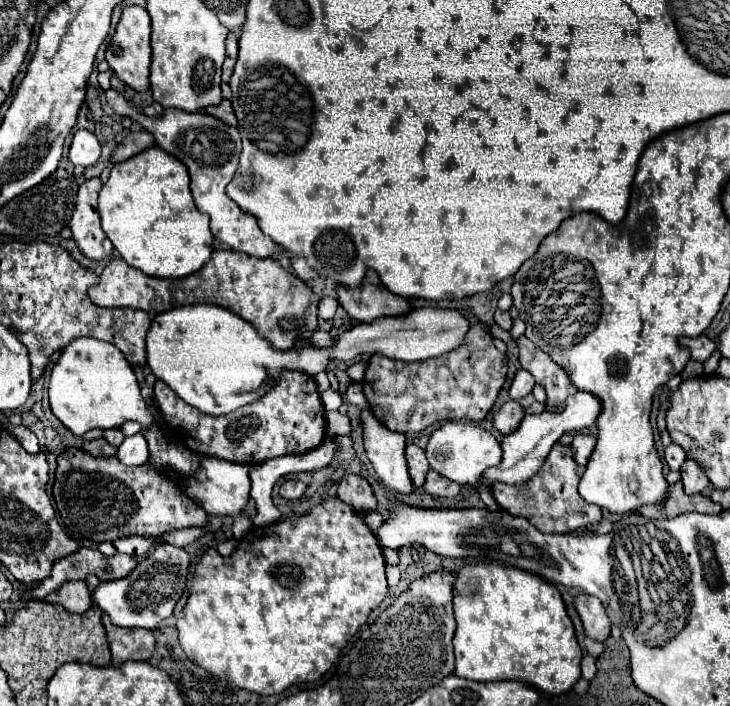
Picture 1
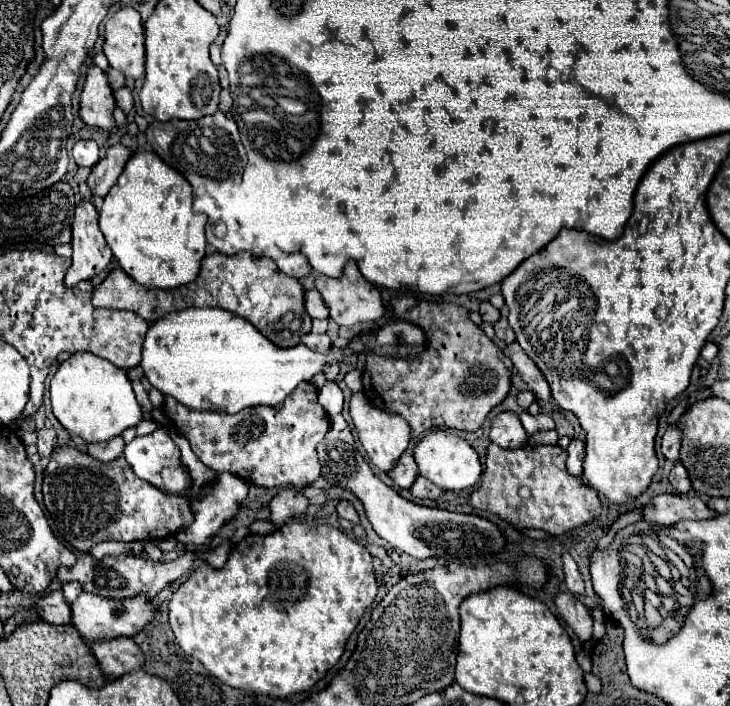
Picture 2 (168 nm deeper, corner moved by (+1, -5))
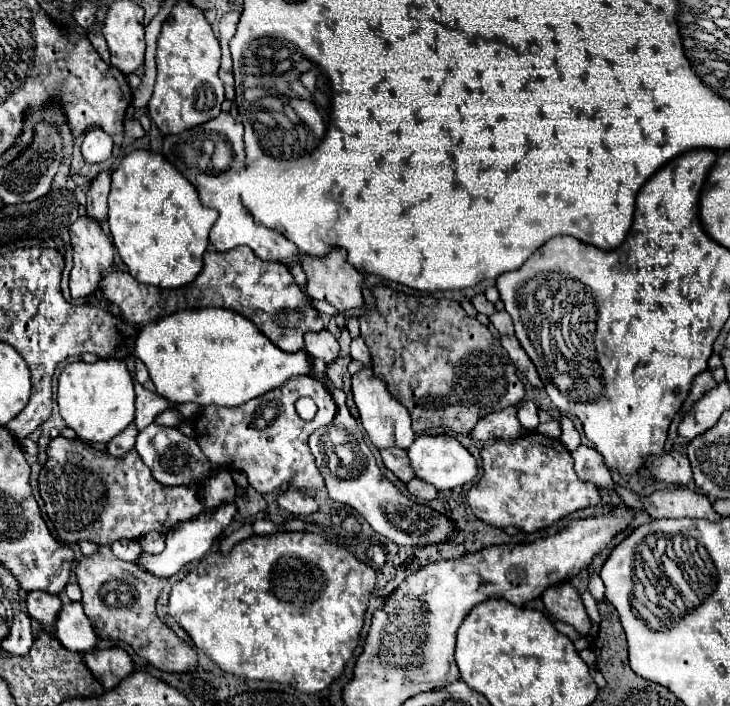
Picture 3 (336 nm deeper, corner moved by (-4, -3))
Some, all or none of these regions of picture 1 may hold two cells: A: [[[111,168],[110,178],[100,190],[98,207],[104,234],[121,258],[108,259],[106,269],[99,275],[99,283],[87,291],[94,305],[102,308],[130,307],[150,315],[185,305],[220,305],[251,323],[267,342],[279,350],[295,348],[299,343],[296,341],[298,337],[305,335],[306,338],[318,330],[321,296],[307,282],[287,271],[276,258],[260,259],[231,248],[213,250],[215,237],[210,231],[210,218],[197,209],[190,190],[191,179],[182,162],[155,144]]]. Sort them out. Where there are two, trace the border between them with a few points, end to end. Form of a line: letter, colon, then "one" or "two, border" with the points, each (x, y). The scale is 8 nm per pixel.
A: two, border (213, 250), (198, 270), (177, 278), (150, 276), (121, 259)

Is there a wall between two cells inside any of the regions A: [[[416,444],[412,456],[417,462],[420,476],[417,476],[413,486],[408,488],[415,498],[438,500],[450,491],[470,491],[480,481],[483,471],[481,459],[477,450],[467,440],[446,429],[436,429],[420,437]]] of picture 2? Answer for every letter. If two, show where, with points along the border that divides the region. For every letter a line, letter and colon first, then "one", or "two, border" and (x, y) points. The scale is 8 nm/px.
A: two, border (420, 475), (433, 483), (446, 492)

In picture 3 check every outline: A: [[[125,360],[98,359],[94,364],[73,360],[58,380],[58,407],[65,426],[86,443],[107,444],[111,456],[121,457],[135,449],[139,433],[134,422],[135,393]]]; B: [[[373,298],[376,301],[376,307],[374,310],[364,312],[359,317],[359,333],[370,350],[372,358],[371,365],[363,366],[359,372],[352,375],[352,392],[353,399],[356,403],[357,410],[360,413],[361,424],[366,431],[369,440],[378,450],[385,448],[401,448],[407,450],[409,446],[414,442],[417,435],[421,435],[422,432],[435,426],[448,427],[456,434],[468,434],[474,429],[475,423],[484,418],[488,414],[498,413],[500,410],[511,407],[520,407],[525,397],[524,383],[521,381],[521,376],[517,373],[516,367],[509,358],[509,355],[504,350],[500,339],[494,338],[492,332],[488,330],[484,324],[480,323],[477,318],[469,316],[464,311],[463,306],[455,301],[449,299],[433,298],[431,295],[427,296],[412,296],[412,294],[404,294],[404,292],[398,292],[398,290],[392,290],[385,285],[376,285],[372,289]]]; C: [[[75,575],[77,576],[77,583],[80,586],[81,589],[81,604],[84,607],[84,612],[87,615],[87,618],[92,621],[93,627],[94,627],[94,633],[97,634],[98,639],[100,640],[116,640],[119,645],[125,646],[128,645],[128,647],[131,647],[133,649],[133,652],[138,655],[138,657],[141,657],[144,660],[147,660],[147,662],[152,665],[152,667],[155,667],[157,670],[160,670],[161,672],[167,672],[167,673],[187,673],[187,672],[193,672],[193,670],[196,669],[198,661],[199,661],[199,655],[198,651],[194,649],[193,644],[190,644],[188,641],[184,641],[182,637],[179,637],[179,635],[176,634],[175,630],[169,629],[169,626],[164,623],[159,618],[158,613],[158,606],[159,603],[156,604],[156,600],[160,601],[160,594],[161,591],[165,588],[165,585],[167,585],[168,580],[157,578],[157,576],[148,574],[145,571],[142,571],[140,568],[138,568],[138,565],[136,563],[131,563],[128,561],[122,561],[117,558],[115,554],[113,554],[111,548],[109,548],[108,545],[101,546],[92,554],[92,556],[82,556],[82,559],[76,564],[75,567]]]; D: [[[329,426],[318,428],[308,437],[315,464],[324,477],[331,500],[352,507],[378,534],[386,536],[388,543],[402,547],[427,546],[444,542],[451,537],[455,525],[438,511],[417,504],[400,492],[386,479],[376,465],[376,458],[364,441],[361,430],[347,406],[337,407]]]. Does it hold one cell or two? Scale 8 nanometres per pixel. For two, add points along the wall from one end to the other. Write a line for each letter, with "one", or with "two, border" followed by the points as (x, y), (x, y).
A: two, border (133, 421), (119, 432), (106, 443)
B: two, border (371, 364), (373, 371), (386, 383), (386, 389), (407, 410), (411, 430), (416, 435)
C: one
D: one

